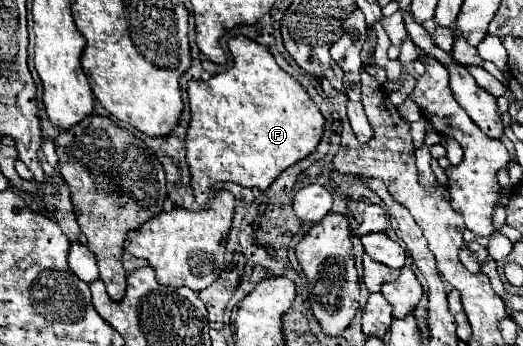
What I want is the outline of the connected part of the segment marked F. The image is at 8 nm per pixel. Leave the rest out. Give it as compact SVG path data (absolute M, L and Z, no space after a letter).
M236 36L230 40L234 66L210 80L188 82L188 106L190 126L186 136L186 162L192 174L192 192L198 204L206 204L210 190L218 182L236 182L244 188L268 190L270 184L288 166L294 166L302 158L310 156L322 140L326 118L312 102L308 92L286 74L274 60L274 56L258 42Z

